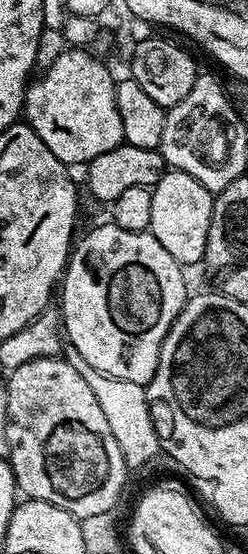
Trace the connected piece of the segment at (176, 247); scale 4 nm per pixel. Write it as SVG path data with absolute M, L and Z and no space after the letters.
M174 169L165 172L158 184L151 187L151 191L150 232L158 244L162 244L162 248L166 248L166 252L170 252L170 256L174 256L174 260L185 268L191 268L195 262L203 263L214 195L198 184L194 176Z

